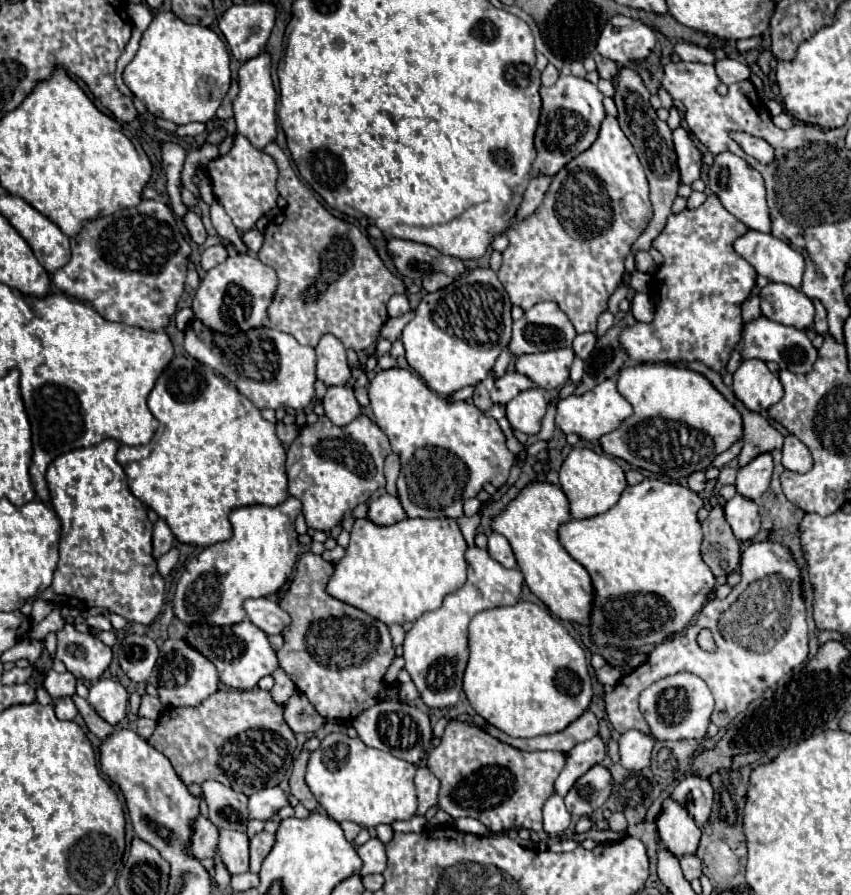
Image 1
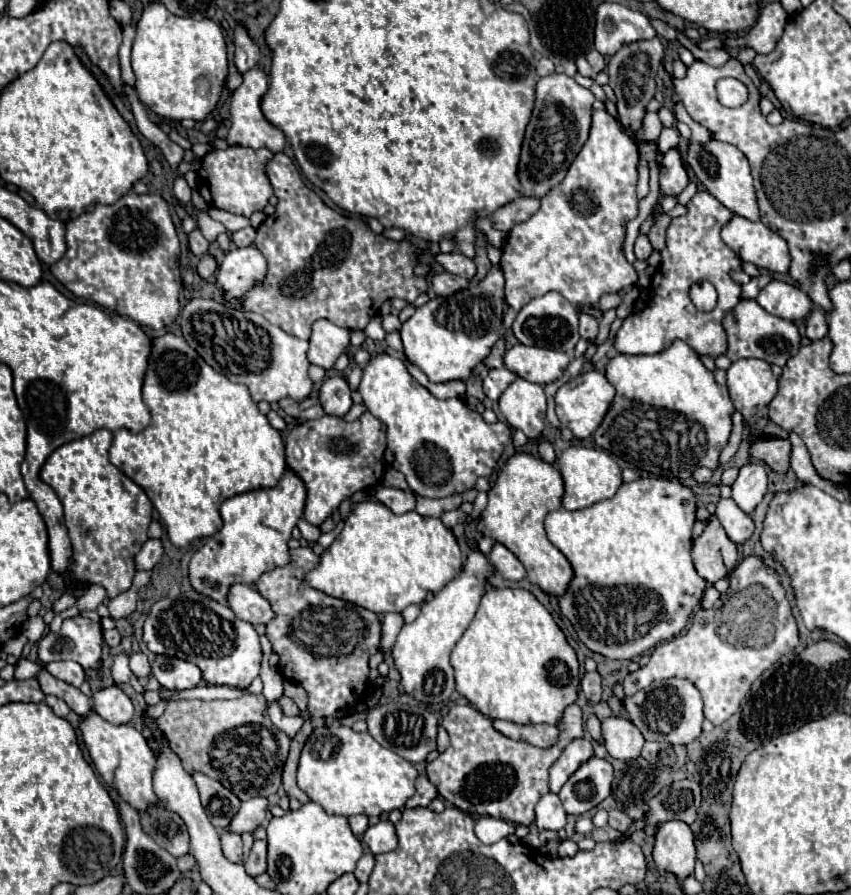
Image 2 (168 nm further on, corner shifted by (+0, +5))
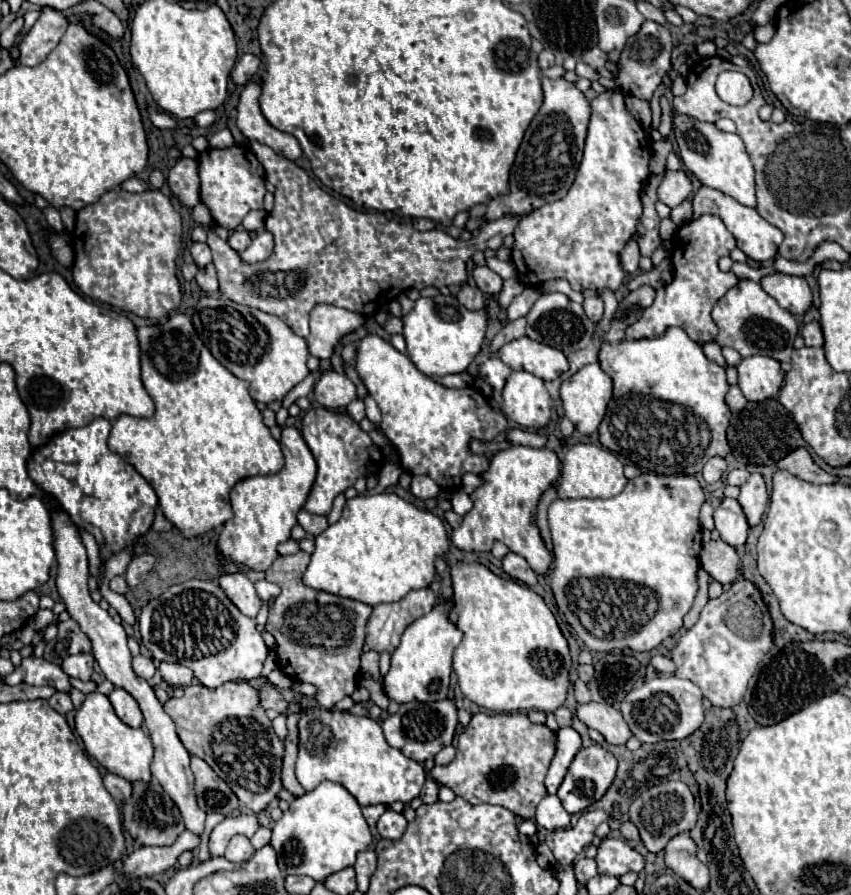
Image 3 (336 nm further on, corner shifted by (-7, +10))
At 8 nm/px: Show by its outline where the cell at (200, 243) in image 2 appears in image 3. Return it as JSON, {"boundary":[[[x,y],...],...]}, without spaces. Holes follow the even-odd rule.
{"boundary":[[[194,242],[192,248],[190,248],[190,252],[192,252],[192,258],[198,264],[198,268],[204,268],[206,264],[212,262],[212,252],[210,252],[210,248],[208,248],[206,242]]]}

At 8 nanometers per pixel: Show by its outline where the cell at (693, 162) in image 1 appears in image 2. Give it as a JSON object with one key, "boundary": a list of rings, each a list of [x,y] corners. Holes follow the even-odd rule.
{"boundary":[[[671,149],[661,157],[661,175],[659,175],[659,193],[661,197],[677,197],[689,183],[687,171],[683,167],[681,155],[677,149]]]}

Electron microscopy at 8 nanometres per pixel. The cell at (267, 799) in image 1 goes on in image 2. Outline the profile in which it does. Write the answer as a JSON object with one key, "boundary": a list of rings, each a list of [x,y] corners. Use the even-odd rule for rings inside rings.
{"boundary":[[[253,797],[251,801],[241,803],[237,815],[229,823],[229,829],[237,835],[251,833],[259,825],[263,825],[265,815],[267,815],[267,799],[265,797]]]}

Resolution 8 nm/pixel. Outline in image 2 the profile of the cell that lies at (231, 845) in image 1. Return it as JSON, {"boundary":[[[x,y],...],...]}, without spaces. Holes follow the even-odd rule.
{"boundary":[[[227,827],[221,829],[221,847],[223,847],[223,855],[231,863],[241,863],[243,861],[243,843],[241,843],[241,837],[237,833],[227,833]]]}

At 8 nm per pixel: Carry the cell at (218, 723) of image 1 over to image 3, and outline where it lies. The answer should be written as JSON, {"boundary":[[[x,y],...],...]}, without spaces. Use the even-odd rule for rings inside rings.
{"boundary":[[[226,682],[218,688],[206,688],[202,684],[192,684],[184,688],[182,698],[170,698],[164,704],[166,714],[178,726],[178,736],[186,750],[198,758],[202,758],[238,796],[238,800],[250,812],[262,812],[282,790],[282,756],[284,744],[276,736],[272,720],[266,716],[264,708],[260,706],[260,692],[248,682]]]}

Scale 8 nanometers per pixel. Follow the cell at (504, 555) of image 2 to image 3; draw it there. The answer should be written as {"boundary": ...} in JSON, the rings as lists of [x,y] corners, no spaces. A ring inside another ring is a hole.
{"boundary":[[[508,552],[508,554],[502,558],[502,570],[504,570],[508,576],[512,576],[512,578],[528,584],[528,586],[534,586],[536,580],[538,580],[538,574],[528,566],[528,562],[526,562],[522,556],[514,554],[514,552]]]}

